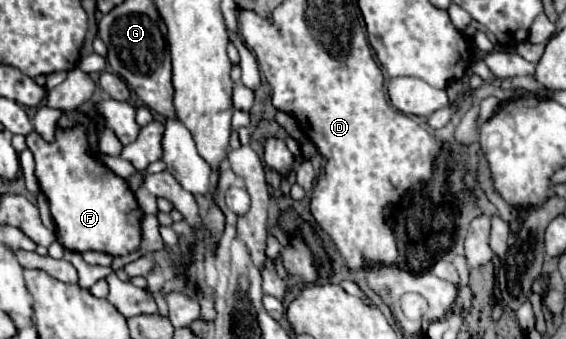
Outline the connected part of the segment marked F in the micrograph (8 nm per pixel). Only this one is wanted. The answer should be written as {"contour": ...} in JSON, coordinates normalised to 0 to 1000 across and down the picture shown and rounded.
{"contour":[[[148,375],[99,386],[99,416],[81,422],[64,386],[46,404],[64,469],[64,522],[81,569],[88,628],[102,670],[102,711],[124,740],[184,740],[198,758],[226,752],[247,723],[251,617],[223,534],[201,516],[173,463],[155,451]]]}

